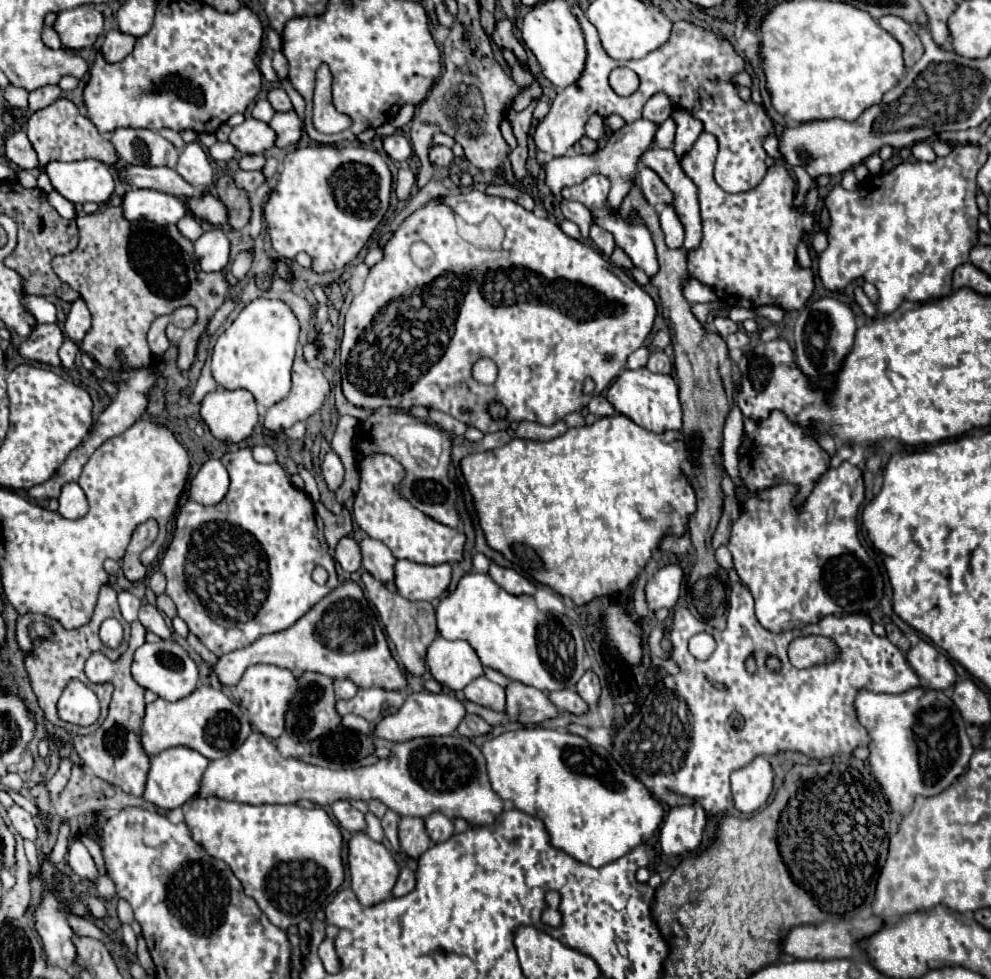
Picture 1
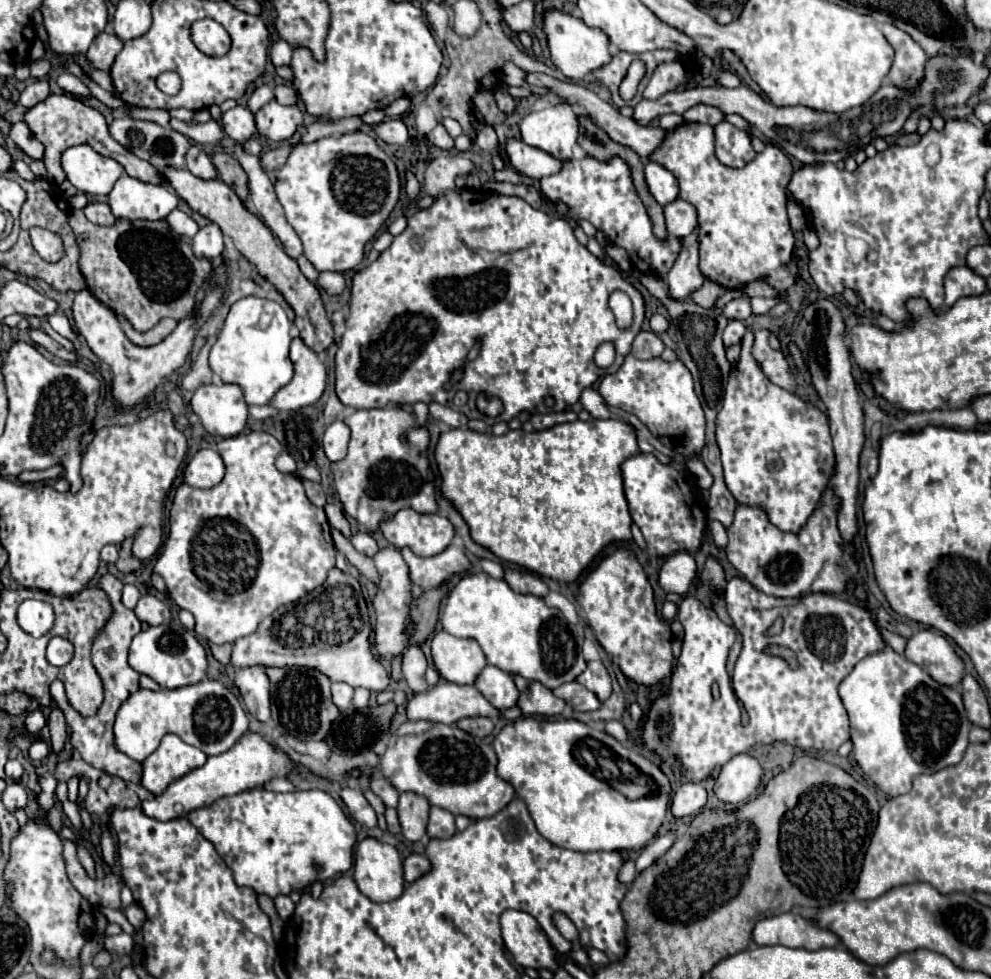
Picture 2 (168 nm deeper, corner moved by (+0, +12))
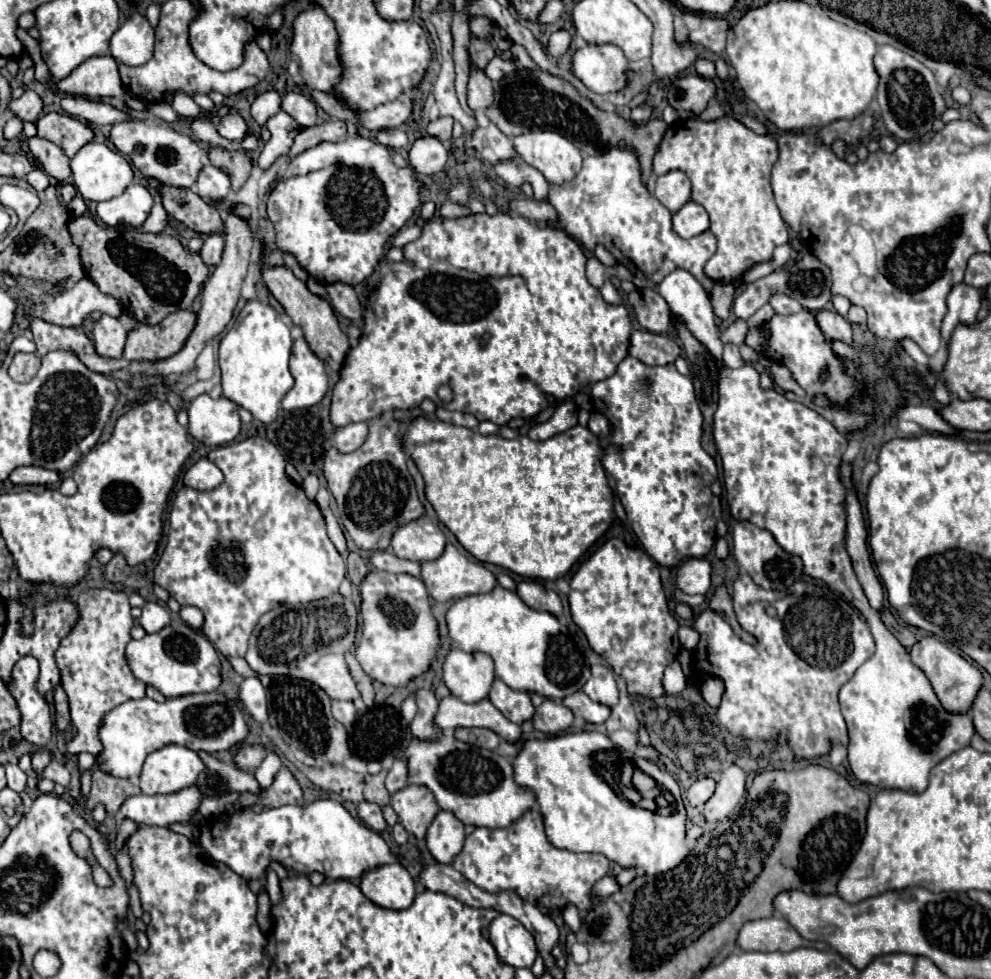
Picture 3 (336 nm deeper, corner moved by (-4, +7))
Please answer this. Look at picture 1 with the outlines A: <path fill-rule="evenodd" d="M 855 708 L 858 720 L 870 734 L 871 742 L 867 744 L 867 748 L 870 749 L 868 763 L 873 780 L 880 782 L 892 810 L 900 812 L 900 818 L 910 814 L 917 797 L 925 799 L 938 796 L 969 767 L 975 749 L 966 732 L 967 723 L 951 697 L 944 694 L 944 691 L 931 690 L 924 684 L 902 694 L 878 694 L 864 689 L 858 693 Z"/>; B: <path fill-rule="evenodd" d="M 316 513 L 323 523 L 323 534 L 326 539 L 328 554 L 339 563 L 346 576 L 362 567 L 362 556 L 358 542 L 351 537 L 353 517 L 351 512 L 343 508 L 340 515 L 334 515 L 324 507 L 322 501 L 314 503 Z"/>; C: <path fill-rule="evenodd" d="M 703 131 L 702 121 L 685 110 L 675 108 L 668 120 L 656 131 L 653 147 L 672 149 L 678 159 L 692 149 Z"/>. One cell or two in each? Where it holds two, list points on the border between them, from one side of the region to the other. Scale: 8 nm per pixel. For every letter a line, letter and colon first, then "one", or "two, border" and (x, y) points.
A: one
B: two, border (350, 535), (345, 535), (337, 542), (334, 549), (336, 561)
C: two, border (671, 117), (675, 124), (674, 141), (671, 148)

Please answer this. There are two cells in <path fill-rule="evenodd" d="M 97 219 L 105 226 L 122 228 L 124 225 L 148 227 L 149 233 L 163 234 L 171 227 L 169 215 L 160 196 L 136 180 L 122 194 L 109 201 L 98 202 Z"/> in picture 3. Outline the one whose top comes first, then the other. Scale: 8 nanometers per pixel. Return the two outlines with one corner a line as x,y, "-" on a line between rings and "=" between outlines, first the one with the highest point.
136,180
118,197
98,202
97,219
105,226
141,226
148,219
154,204
151,189
=
153,192
155,204
153,206
152,212
150,213
148,219
142,223
142,231
144,231
144,225
148,227
149,233
163,234
168,231
171,227
169,224
169,215
162,206
160,196
156,192

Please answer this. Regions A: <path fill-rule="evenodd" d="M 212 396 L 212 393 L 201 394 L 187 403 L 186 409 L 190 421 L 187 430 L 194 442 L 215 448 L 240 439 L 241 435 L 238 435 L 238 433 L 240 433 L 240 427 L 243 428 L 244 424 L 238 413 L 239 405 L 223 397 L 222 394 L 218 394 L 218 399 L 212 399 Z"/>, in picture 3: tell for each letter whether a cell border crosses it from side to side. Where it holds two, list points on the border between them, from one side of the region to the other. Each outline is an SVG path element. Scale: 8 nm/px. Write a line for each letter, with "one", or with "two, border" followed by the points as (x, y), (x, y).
A: one

